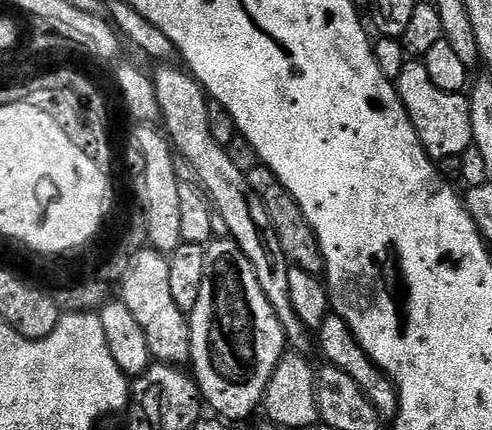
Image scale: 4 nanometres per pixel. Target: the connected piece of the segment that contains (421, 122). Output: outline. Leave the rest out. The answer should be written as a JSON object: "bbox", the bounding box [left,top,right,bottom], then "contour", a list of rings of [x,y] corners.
{"bbox":[393,61,474,160],"contour":[[[408,61],[404,69],[400,69],[400,77],[393,80],[393,84],[416,129],[418,139],[430,154],[431,159],[457,160],[472,146],[474,138],[472,137],[469,98],[462,93],[448,93],[444,89],[436,89],[436,85],[432,85],[432,77],[428,77],[425,62]]]}

